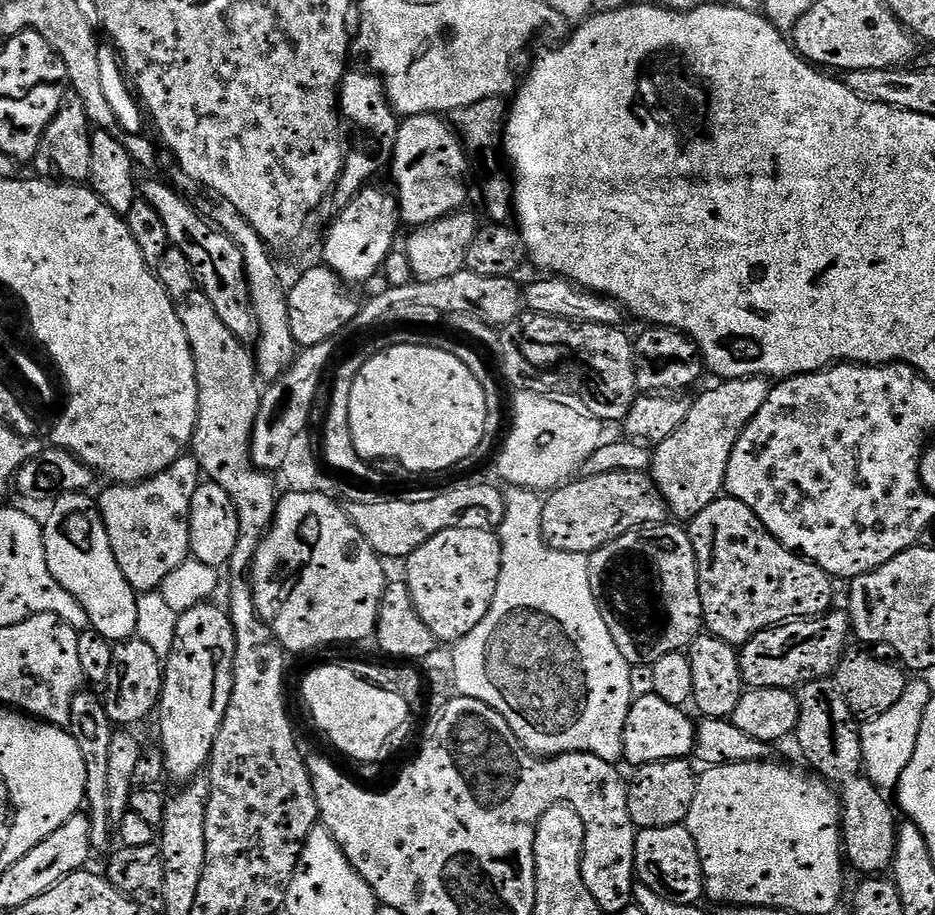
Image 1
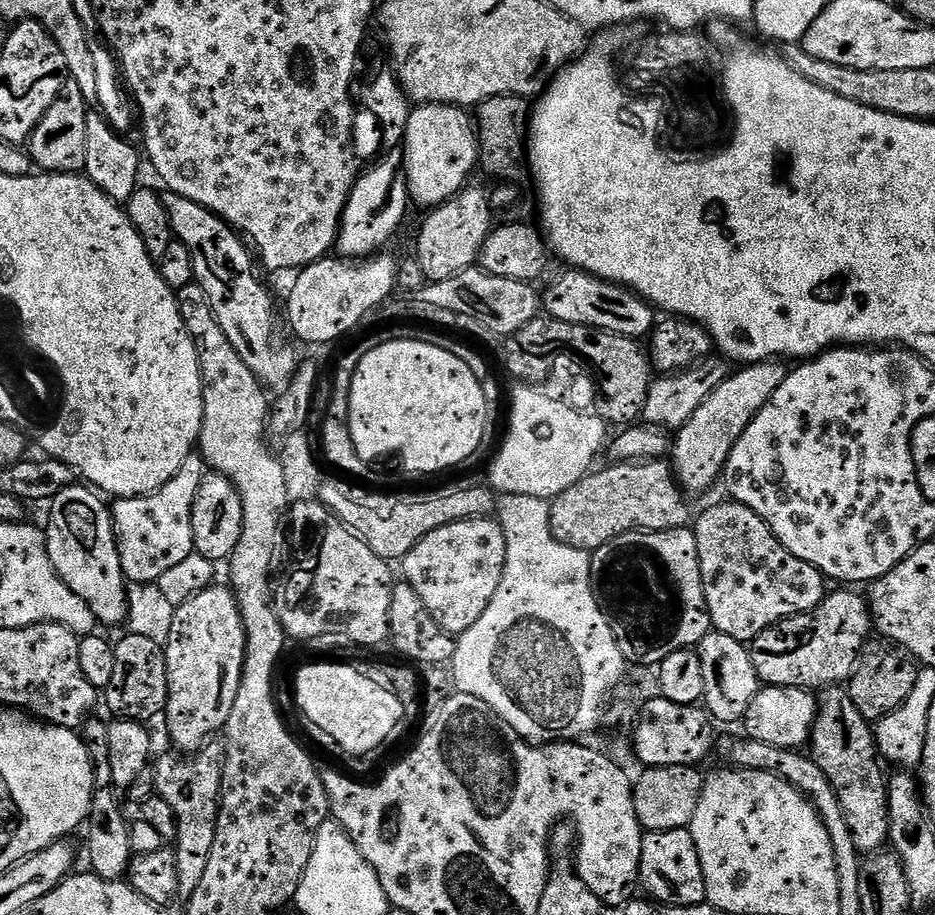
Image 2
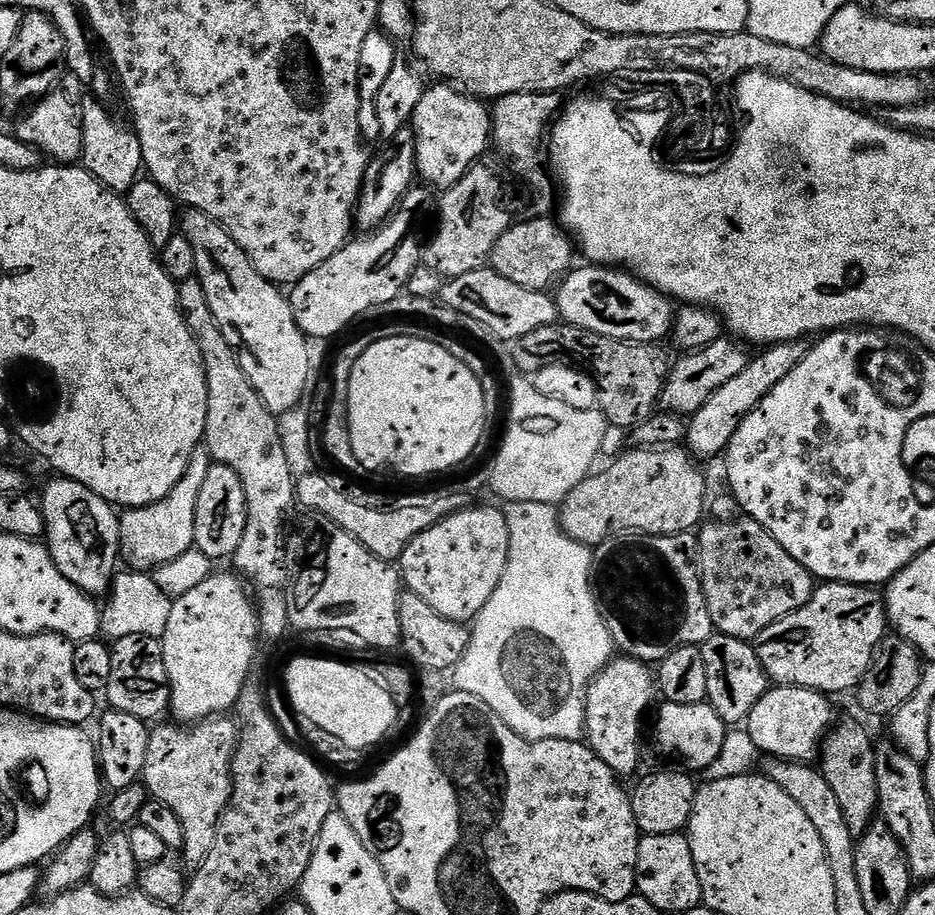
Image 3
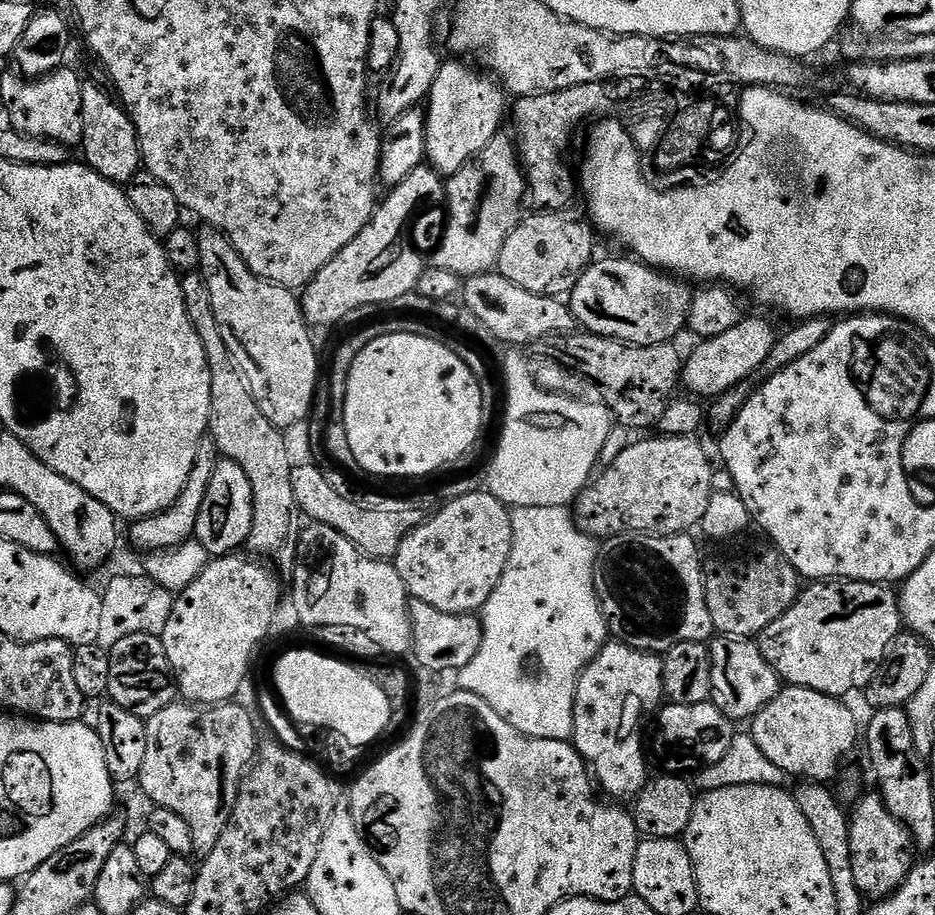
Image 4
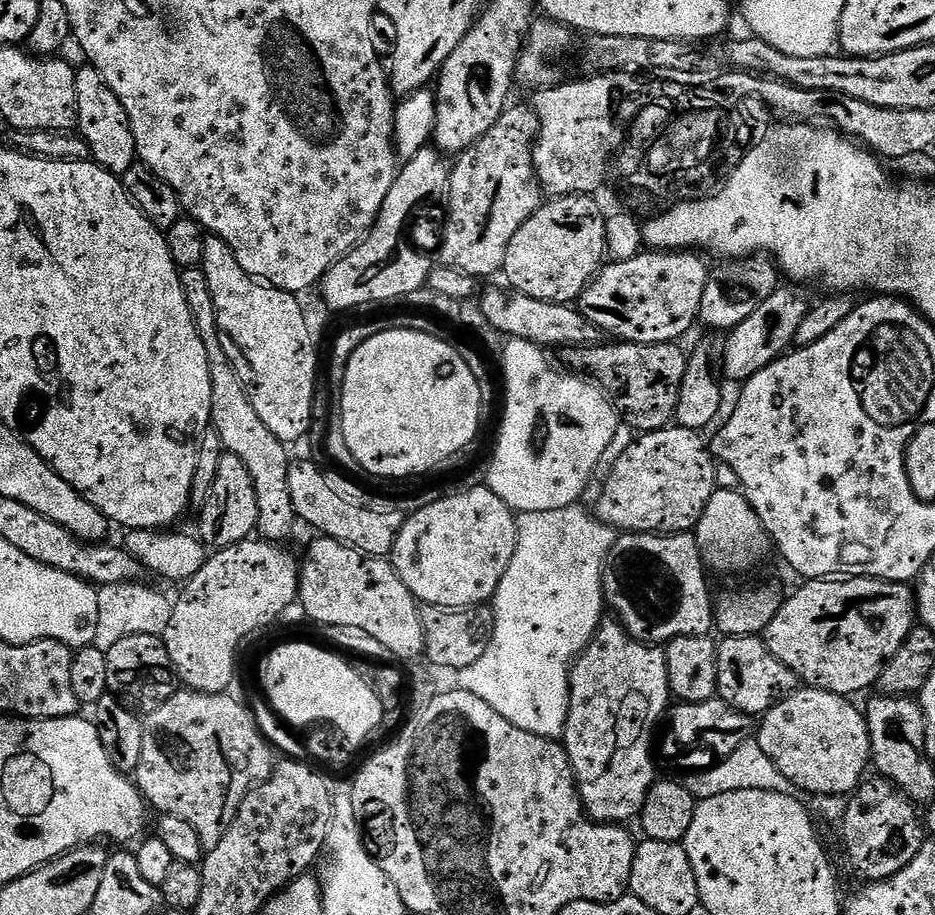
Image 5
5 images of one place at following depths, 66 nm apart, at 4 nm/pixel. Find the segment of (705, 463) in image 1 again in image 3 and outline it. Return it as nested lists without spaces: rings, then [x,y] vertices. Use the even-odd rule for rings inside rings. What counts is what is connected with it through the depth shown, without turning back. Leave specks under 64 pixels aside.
[[[803,339],[774,344],[757,351],[760,353],[757,356],[755,353],[749,359],[746,370],[742,370],[742,374],[730,378],[730,382],[726,382],[726,386],[714,390],[714,394],[710,394],[706,406],[702,406],[697,412],[692,413],[687,421],[687,451],[696,458],[716,456],[719,452],[721,455],[727,449],[730,438],[734,438],[734,430],[738,430],[738,426],[742,426],[746,414],[753,412],[762,402],[762,398],[766,398],[766,394],[770,394],[770,390],[774,390],[774,386],[778,386],[778,382],[782,382],[782,378],[786,378],[786,374],[790,374],[790,370],[794,370],[794,366],[798,366],[798,362],[802,362],[802,358],[806,358],[809,347],[809,341]]]

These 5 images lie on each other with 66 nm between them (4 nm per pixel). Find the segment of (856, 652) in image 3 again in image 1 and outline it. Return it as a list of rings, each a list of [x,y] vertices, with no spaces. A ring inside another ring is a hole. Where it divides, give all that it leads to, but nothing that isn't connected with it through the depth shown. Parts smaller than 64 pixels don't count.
[[[829,610],[822,616],[810,616],[803,620],[790,620],[786,624],[777,624],[775,628],[767,628],[754,638],[750,638],[739,649],[740,676],[748,688],[787,688],[808,683],[809,680],[823,680],[831,677],[836,671],[838,662],[844,657],[850,640],[850,621],[847,611]]]

